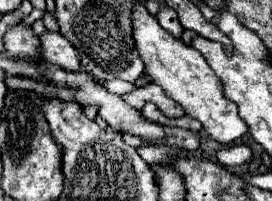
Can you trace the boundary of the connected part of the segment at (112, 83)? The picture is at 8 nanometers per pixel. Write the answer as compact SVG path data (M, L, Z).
M113 78L112 80L106 81L104 83L104 86L108 91L116 93L118 95L123 95L136 89L132 83L125 82L118 78Z

